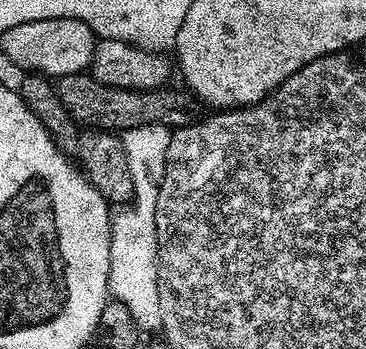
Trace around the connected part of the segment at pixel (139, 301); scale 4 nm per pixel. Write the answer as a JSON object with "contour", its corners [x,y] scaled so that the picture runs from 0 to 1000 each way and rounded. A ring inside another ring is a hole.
{"contour":[[[385,358],[369,370],[347,370],[331,384],[333,418],[350,444],[350,490],[361,490],[366,516],[366,570],[361,579],[366,613],[355,633],[303,630],[301,639],[301,814],[295,840],[309,860],[339,868],[350,880],[361,914],[380,946],[440,946],[437,926],[437,834],[432,831],[432,688],[426,685],[426,570],[443,504],[454,487],[454,447],[467,372],[448,358]]]}

